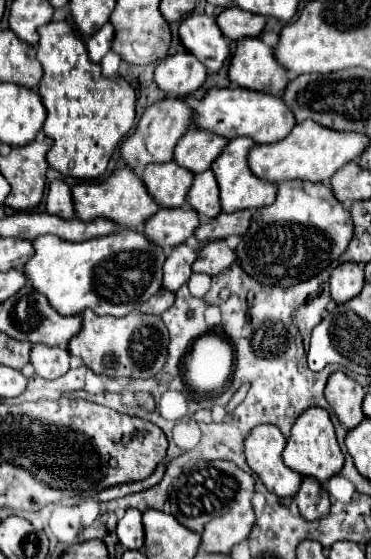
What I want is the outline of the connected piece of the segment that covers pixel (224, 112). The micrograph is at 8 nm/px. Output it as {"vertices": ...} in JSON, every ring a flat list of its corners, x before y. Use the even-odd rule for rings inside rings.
{"vertices":[[225,87,225,89,209,89,203,101,195,107,197,127,223,135,227,139,235,137,251,137,255,143,277,143,285,139,293,127,297,125,293,111,285,105,285,101,277,95,253,91,245,87]]}

